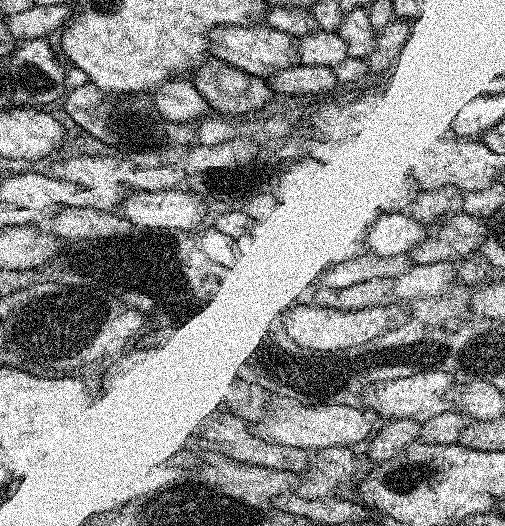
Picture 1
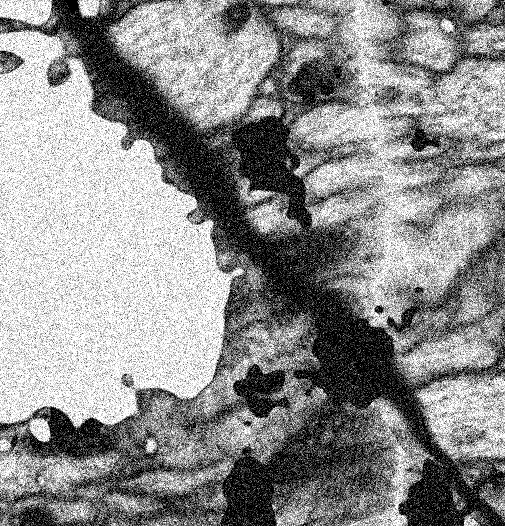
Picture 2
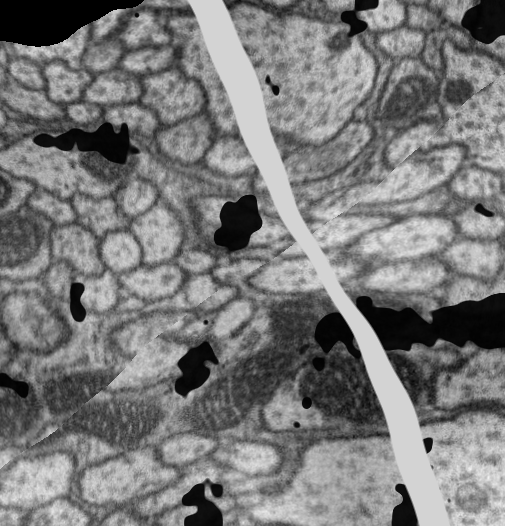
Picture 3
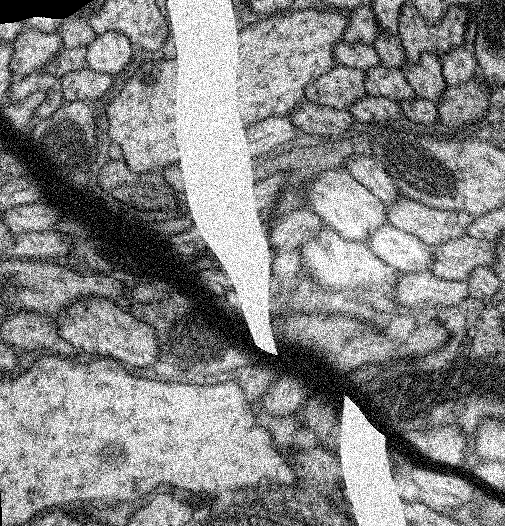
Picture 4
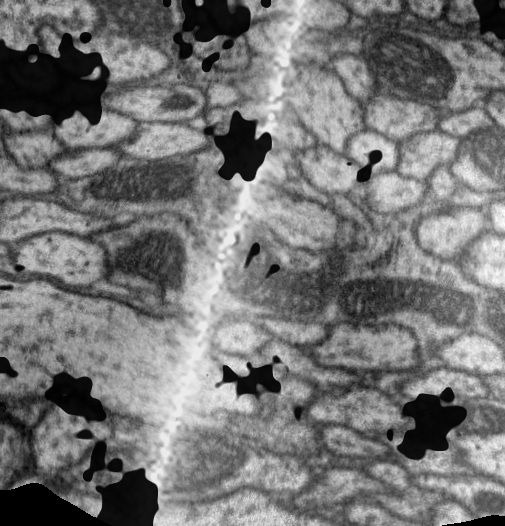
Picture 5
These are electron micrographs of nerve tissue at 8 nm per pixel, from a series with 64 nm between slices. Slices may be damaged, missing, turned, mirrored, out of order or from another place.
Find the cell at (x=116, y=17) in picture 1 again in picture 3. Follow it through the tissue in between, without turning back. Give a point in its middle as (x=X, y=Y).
(x=310, y=79)

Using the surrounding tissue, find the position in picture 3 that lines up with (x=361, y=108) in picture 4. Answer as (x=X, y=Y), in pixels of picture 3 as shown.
(x=153, y=116)

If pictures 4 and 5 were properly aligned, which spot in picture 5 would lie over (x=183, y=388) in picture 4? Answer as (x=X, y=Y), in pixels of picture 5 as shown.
(x=112, y=302)

